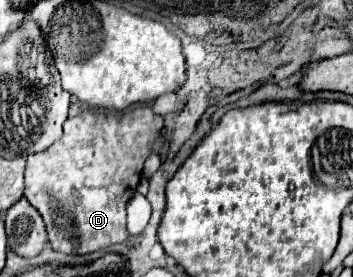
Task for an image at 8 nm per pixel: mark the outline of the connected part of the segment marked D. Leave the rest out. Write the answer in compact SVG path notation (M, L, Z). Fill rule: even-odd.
M136 107L122 115L104 115L86 109L80 115L66 119L62 139L52 143L46 151L28 155L24 171L24 197L42 215L48 231L48 241L54 251L66 255L86 255L114 243L124 243L128 239L126 203L132 193L136 193L136 185L142 177L142 165L152 153L152 147L160 137L162 127L164 117L156 115L152 107Z

